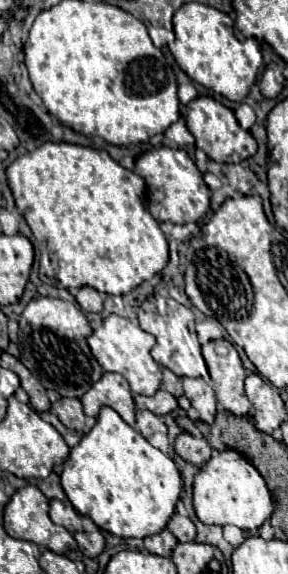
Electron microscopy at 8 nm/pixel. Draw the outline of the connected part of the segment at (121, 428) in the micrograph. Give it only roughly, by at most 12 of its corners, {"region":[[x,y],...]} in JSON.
{"region":[[101,408],[63,464],[73,508],[101,530],[167,528],[175,462]]}

